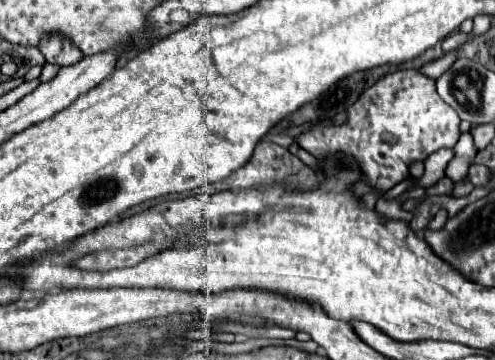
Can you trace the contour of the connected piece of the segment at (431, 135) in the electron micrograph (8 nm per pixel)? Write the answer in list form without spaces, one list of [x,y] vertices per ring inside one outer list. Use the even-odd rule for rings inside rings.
[[[403,69],[381,77],[347,109],[347,117],[345,125],[317,127],[301,133],[297,143],[317,159],[333,153],[351,155],[357,159],[367,183],[379,193],[407,179],[413,161],[425,161],[443,147],[455,147],[461,135],[459,115],[435,93],[435,81],[417,69]]]

